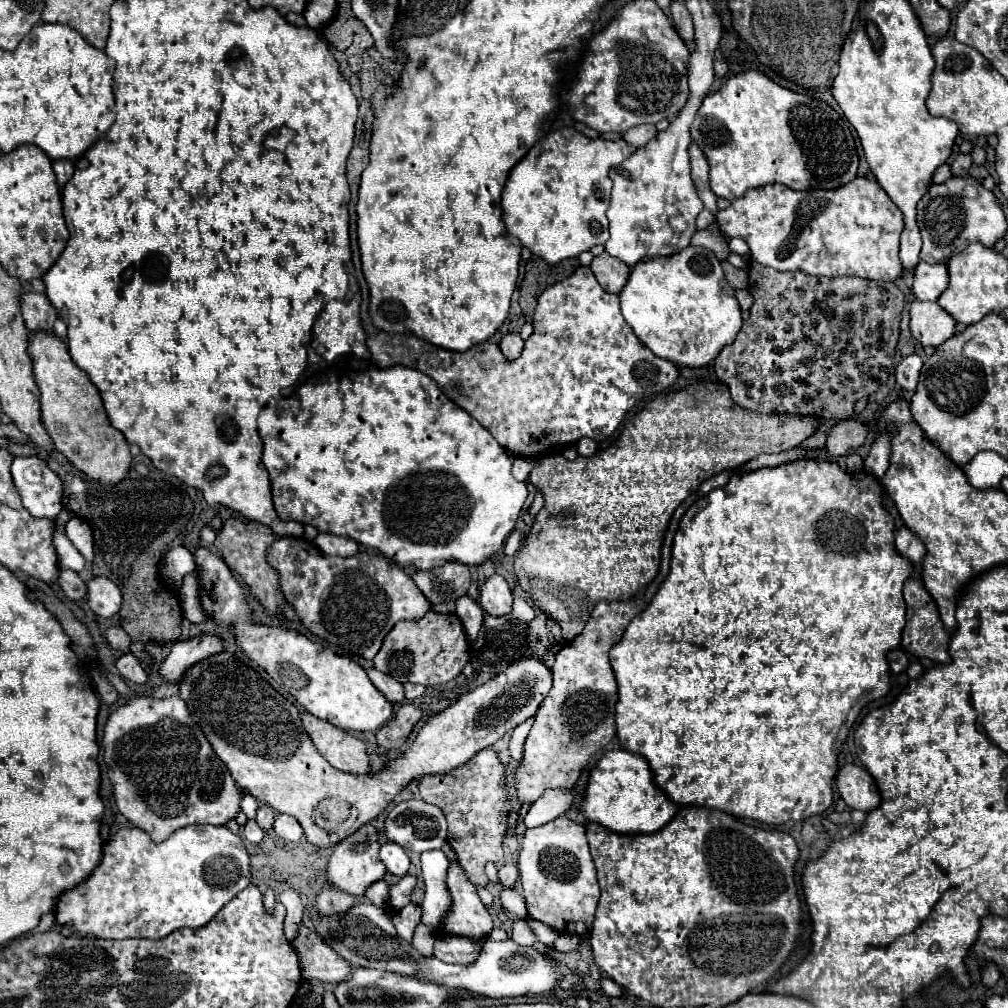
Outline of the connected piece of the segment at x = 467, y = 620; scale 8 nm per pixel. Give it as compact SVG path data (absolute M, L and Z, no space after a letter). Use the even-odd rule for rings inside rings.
M469 594L457 598L455 604L457 604L457 616L463 622L463 628L465 628L467 638L471 642L475 642L477 632L479 632L479 628L483 624L483 610L481 610L481 606Z

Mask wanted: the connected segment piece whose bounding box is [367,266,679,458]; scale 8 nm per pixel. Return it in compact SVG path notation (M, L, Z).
M587 266L577 268L569 278L549 286L539 296L533 314L533 334L525 340L523 352L515 360L507 360L493 340L479 342L465 352L453 352L413 334L377 332L367 338L367 348L373 362L381 368L403 364L431 376L449 400L481 422L511 456L521 458L543 458L557 450L557 446L573 446L585 436L597 442L605 440L637 400L669 388L679 376L673 362L657 358L647 346L641 346L641 342L633 338L633 330L625 326L621 316L619 296L605 292Z

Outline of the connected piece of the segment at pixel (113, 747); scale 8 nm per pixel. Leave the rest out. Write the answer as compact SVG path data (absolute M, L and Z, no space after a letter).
M141 696L119 706L105 724L103 758L109 768L109 780L115 790L119 812L137 828L143 828L153 840L169 838L175 828L187 824L225 824L239 812L241 792L233 782L225 764L213 754L213 748L201 734L201 728L189 718L187 706L181 698L151 698Z

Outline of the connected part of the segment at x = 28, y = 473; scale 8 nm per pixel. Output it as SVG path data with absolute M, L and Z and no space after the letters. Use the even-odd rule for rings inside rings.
M16 456L11 476L25 510L35 518L55 518L63 510L63 486L59 476L38 456Z

